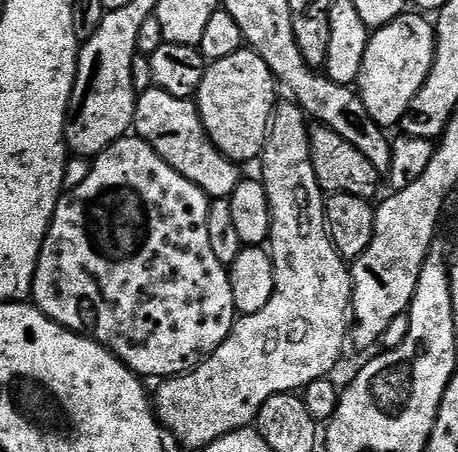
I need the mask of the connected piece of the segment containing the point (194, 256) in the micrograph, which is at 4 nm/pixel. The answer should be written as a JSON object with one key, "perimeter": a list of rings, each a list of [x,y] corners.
{"perimeter":[[[128,134],[113,142],[90,163],[91,169],[85,182],[76,189],[64,191],[59,198],[59,205],[55,208],[47,237],[41,246],[41,254],[33,278],[31,287],[33,303],[50,320],[56,320],[62,328],[78,332],[80,336],[87,336],[91,340],[96,340],[101,346],[105,346],[126,368],[133,369],[140,378],[148,378],[147,376],[170,378],[192,371],[208,356],[212,356],[217,346],[221,346],[221,342],[225,342],[237,319],[233,302],[233,286],[228,269],[217,258],[217,254],[213,254],[213,245],[209,242],[209,210],[212,199],[197,186],[193,186],[189,178],[177,174],[177,170],[173,170],[169,162],[165,162],[155,153],[153,146],[149,146],[134,134]]]}

